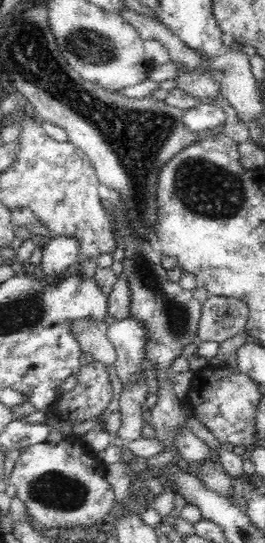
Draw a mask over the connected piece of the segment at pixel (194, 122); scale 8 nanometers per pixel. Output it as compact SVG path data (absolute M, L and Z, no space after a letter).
M200 103L182 113L182 122L188 127L188 131L199 134L208 134L212 129L224 125L226 113L222 107L208 103Z

